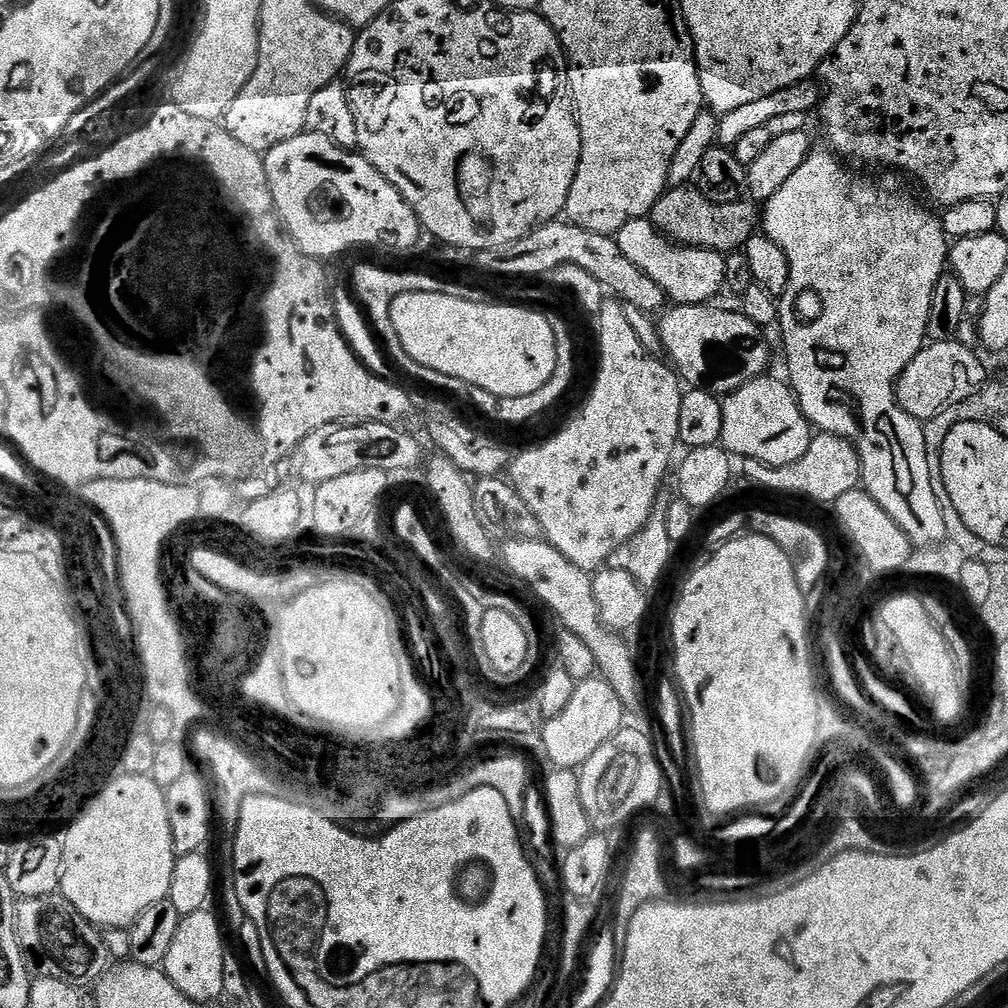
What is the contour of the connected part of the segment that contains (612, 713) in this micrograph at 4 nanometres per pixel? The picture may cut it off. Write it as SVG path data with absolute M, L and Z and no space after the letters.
M603 678L579 681L574 690L574 698L552 720L547 721L544 728L544 752L553 760L556 768L579 769L598 750L598 746L606 746L614 734L625 727L626 709L618 694Z

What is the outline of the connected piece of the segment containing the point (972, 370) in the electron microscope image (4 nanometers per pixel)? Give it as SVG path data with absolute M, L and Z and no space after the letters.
M959 339L925 343L920 353L906 366L896 384L896 397L915 420L925 422L938 415L952 400L985 383L984 364Z

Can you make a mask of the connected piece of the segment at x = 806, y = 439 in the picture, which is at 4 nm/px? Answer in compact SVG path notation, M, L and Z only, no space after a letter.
M768 374L760 376L723 397L722 447L733 457L781 468L798 462L798 458L806 454L814 429L800 409L800 401L791 387L783 379L771 380L770 377Z

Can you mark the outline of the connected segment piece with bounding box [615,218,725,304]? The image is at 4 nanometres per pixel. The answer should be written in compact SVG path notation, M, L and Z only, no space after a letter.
M651 219L626 222L622 230L615 235L616 245L622 250L646 278L654 278L658 286L662 286L665 297L676 304L708 304L724 283L724 256L718 252L711 252L705 248L690 248L681 246L668 239L663 232L652 225Z

